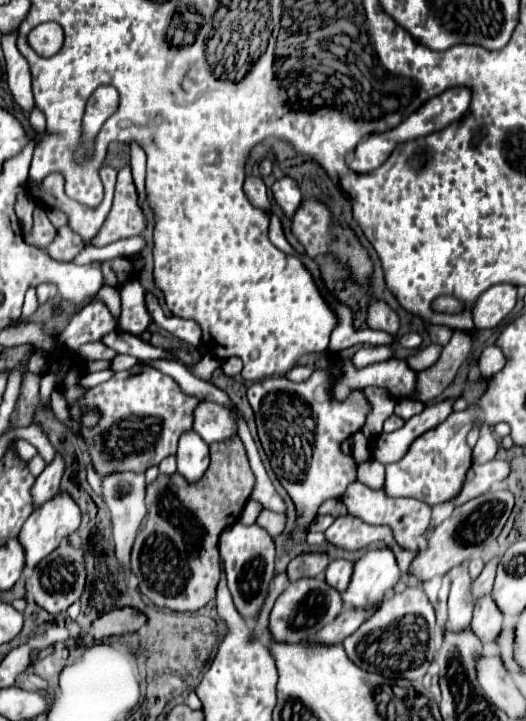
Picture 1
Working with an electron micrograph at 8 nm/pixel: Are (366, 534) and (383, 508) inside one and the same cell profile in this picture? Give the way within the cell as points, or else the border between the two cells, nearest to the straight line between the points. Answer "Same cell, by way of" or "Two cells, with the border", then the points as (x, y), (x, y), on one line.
Two cells, with the border (347, 512), (363, 519), (366, 523), (391, 527), (395, 542), (398, 542), (400, 547), (405, 547), (415, 552)

